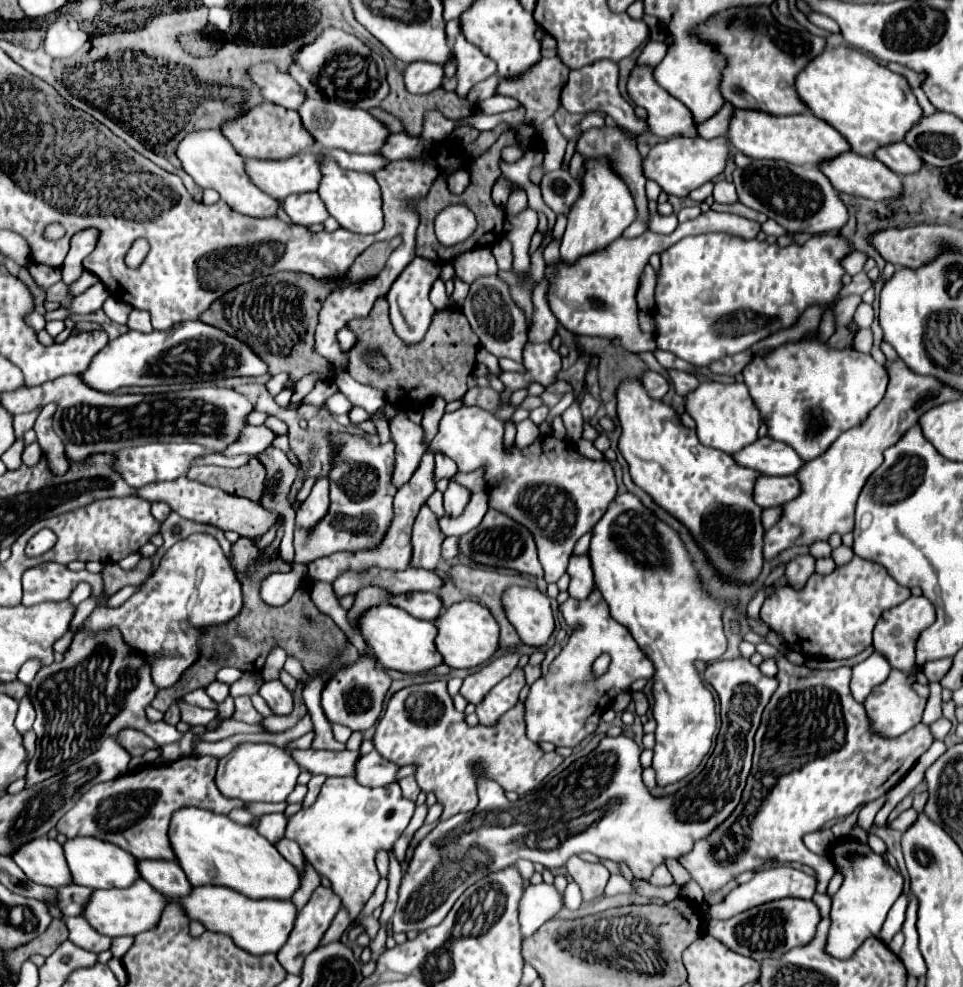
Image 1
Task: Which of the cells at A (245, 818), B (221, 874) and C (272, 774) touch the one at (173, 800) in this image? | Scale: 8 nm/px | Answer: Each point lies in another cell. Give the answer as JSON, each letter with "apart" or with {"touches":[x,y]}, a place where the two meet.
{"A":{"touches":[236,808]},"B":{"touches":[187,807]},"C":{"touches":[221,791]}}

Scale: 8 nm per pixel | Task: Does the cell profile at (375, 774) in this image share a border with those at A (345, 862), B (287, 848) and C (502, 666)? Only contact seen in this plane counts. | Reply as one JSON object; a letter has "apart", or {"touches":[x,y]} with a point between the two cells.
{"A":{"touches":[372,786]},"B":"apart","C":"apart"}

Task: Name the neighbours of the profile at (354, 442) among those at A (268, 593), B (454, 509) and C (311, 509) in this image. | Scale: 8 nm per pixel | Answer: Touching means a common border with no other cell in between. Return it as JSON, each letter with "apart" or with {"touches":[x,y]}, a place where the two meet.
{"A":{"touches":[301,562]},"B":"apart","C":{"touches":[324,514]}}

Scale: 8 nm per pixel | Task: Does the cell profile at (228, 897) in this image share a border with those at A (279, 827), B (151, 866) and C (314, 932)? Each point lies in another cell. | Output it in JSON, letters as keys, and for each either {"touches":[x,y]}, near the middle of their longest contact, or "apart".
{"A":"apart","B":{"touches":[187,895]},"C":{"touches":[289,935]}}

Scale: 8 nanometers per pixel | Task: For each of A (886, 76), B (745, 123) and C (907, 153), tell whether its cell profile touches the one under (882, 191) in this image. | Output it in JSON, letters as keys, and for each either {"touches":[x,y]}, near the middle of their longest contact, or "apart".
{"A":{"touches":[862,155]},"B":{"touches":[834,157]},"C":{"touches":[888,167]}}

